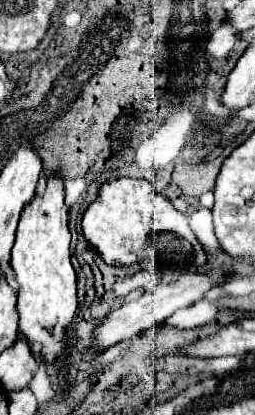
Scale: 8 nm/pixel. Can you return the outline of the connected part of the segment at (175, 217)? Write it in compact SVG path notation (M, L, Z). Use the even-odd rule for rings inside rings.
M126 177L126 179L116 179L116 181L110 181L110 183L104 183L98 199L86 209L86 213L82 217L82 231L84 231L86 241L94 247L94 251L98 251L98 255L108 265L132 267L136 263L152 261L156 265L158 273L162 275L168 269L174 271L174 269L178 269L178 265L188 267L194 261L192 241L196 241L196 237L194 237L194 233L188 225L188 215L178 211L170 203L170 199L158 195L148 181Z

